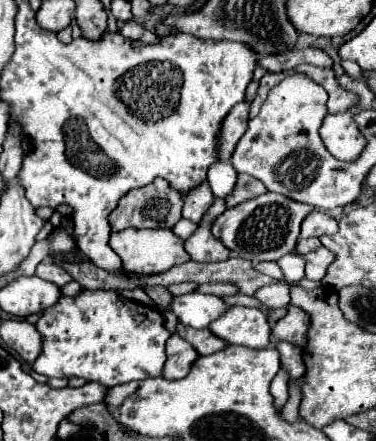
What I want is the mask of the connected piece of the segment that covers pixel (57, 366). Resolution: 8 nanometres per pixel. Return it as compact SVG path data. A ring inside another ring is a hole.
M80 290L76 296L62 296L54 306L40 314L36 328L42 334L44 342L42 352L32 364L32 368L48 378L70 380L78 376L88 382L98 382L106 388L112 388L116 384L160 376L162 366L166 362L164 344L170 338L170 332L164 328L164 316L154 306L138 304L134 300L124 298L122 294L118 296L114 290Z

